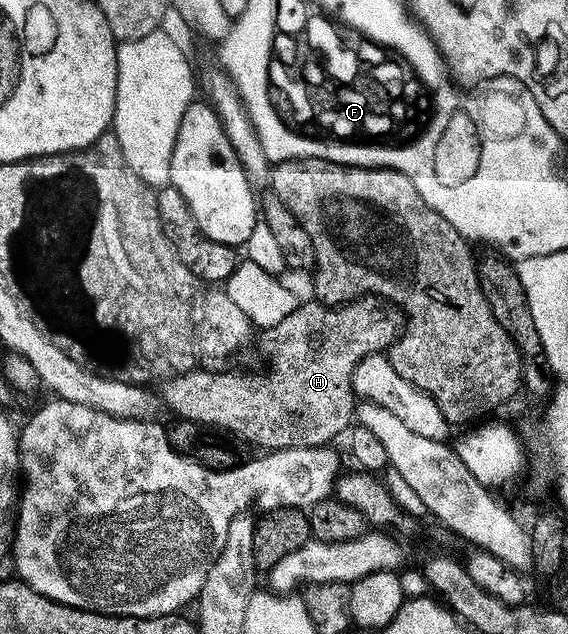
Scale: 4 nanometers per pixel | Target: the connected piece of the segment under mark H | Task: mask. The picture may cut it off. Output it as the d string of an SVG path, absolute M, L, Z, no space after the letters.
M364 295L361 298L351 299L350 301L343 303L340 307L327 307L323 302L310 298L310 301L301 301L293 310L292 314L288 314L284 320L274 325L274 327L268 327L261 331L262 335L258 340L259 348L268 356L270 356L274 366L270 373L266 374L252 374L250 376L242 376L240 374L215 374L212 368L202 368L206 370L200 370L200 368L193 368L186 371L184 374L179 374L173 377L171 380L163 383L164 392L162 391L163 405L168 410L172 409L178 416L183 416L189 422L195 422L201 427L207 428L207 426L216 426L224 430L228 430L242 439L260 446L262 450L273 451L280 449L295 449L297 447L319 447L329 445L336 436L344 433L351 427L355 417L356 397L355 390L352 386L354 368L366 358L368 355L383 353L394 343L399 337L401 330L406 319L403 315L403 311L399 306L393 304L388 299L384 299L379 295Z

